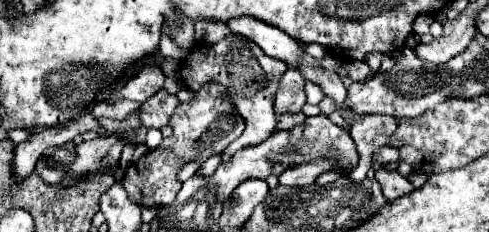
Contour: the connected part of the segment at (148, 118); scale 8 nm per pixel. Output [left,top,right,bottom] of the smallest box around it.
[138,89,178,129]

